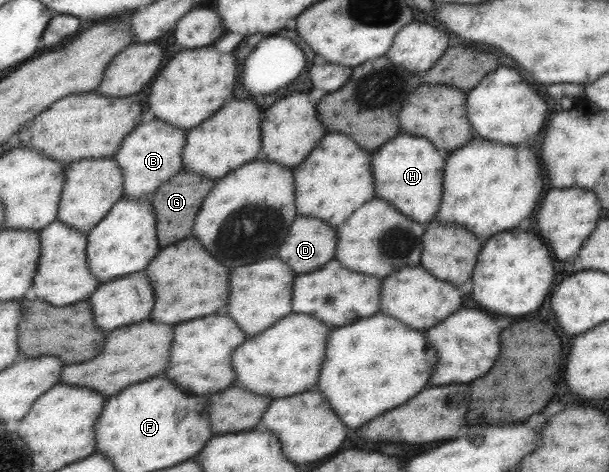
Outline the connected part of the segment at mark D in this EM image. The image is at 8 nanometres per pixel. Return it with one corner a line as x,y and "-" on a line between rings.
296,216
290,224
278,257
296,274
310,273
333,260
338,246
338,231
318,217

